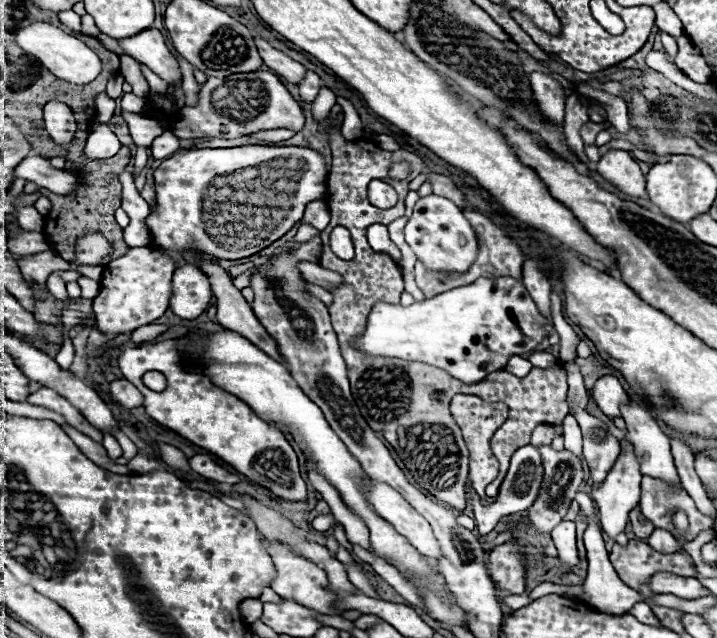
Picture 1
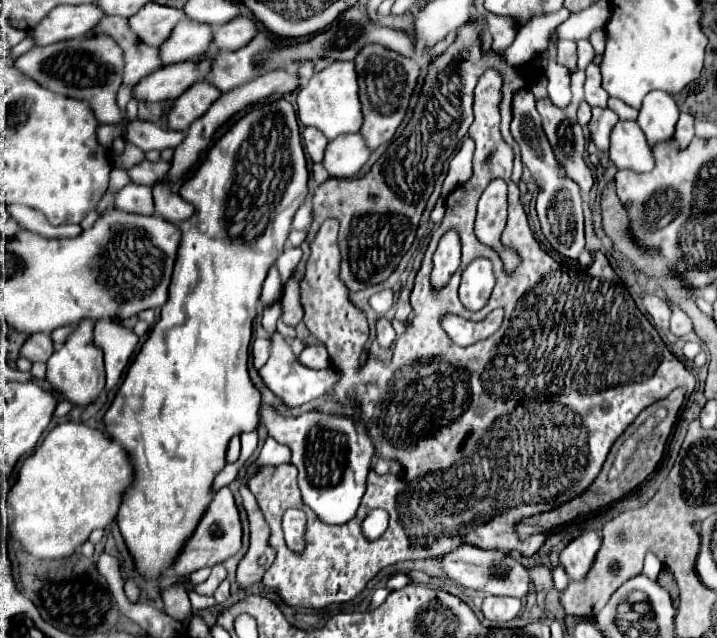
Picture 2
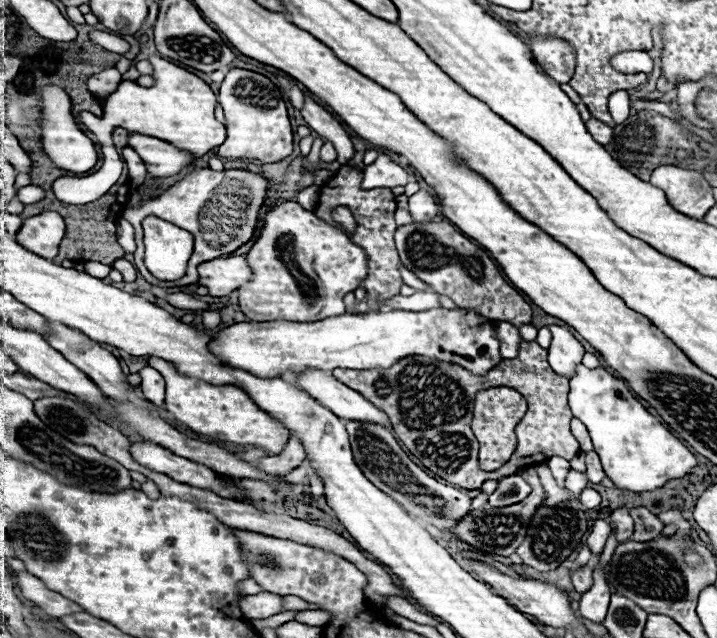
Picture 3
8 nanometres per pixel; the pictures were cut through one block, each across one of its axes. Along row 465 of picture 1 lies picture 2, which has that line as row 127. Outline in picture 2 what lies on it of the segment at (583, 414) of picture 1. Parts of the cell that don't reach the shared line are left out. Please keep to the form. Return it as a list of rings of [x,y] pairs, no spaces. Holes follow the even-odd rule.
[[[592,108],[592,120],[588,124],[590,140],[596,144],[600,152],[608,152],[610,146],[610,132],[616,126],[618,116],[608,108]]]

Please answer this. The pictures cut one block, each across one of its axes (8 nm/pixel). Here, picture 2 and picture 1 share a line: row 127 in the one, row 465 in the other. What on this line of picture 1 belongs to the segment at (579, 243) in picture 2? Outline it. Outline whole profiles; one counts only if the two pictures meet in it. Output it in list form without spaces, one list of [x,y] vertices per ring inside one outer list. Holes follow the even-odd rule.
[[[522,446],[516,450],[516,454],[512,456],[512,464],[510,464],[510,470],[504,478],[504,482],[500,484],[500,490],[498,490],[498,496],[496,496],[496,502],[494,504],[486,504],[486,506],[480,506],[480,510],[476,510],[476,530],[480,532],[478,536],[484,536],[488,534],[504,516],[508,514],[514,514],[514,512],[524,512],[532,506],[532,502],[536,500],[536,494],[538,494],[538,488],[542,484],[542,476],[544,476],[544,468],[542,468],[542,462],[540,462],[540,452],[534,448],[534,446]]]

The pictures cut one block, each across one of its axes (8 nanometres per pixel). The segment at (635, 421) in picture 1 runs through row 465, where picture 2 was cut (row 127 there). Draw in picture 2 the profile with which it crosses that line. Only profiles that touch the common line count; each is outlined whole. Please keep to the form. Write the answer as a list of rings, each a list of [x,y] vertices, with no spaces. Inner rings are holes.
[[[654,90],[646,94],[636,122],[646,134],[648,144],[656,146],[672,138],[676,120],[678,120],[678,106],[674,98],[670,94]]]

